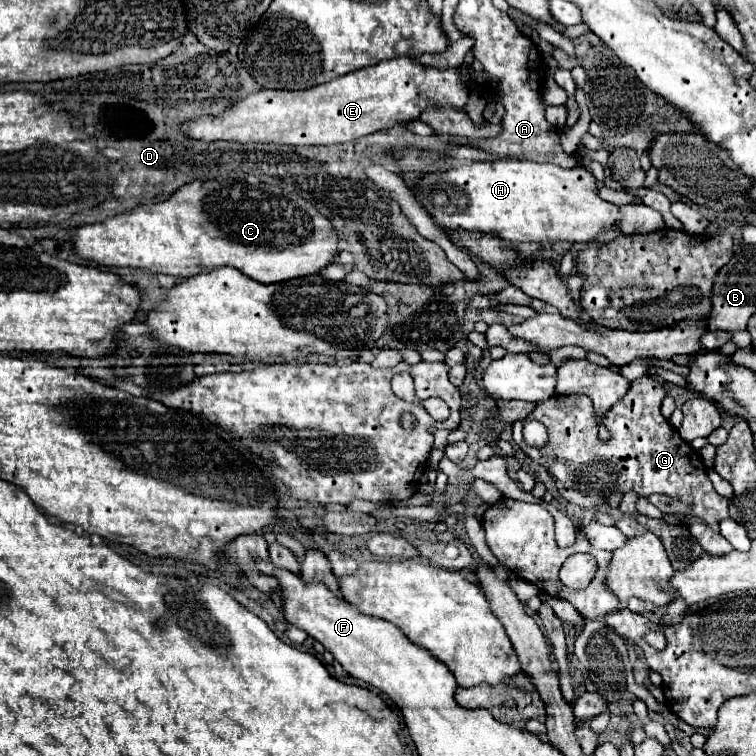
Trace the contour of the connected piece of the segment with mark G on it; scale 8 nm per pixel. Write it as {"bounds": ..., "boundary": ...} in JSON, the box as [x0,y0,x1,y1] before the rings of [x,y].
{"bounds":[514,376,730,532],"boundary":[[[650,376],[634,380],[626,398],[616,402],[616,406],[604,414],[602,424],[608,428],[612,438],[608,442],[600,442],[596,432],[600,420],[594,414],[590,398],[584,394],[558,394],[536,404],[536,410],[528,416],[528,420],[540,420],[546,426],[548,442],[542,448],[528,446],[522,436],[524,420],[514,422],[514,442],[526,452],[528,458],[544,468],[558,464],[564,466],[564,472],[570,470],[572,482],[580,482],[582,474],[584,490],[570,488],[570,502],[580,508],[600,510],[606,506],[606,498],[612,492],[636,492],[638,498],[664,494],[692,506],[690,516],[702,518],[702,522],[706,522],[714,532],[720,532],[718,522],[728,518],[730,502],[714,490],[700,454],[696,454],[694,448],[682,440],[678,430],[672,428],[660,414],[664,396],[666,392],[662,384]]]}

